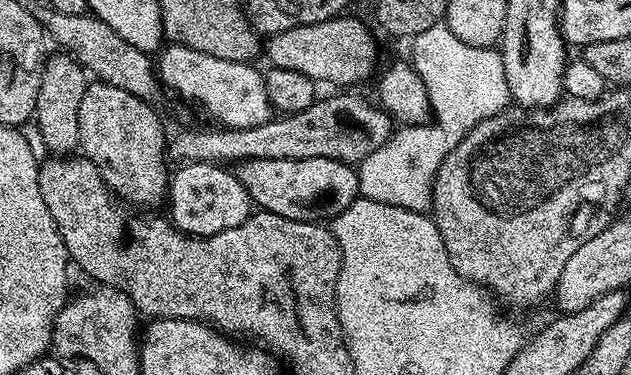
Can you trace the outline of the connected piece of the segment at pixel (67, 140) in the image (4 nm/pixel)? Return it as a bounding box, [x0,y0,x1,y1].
[34,54,90,157]

